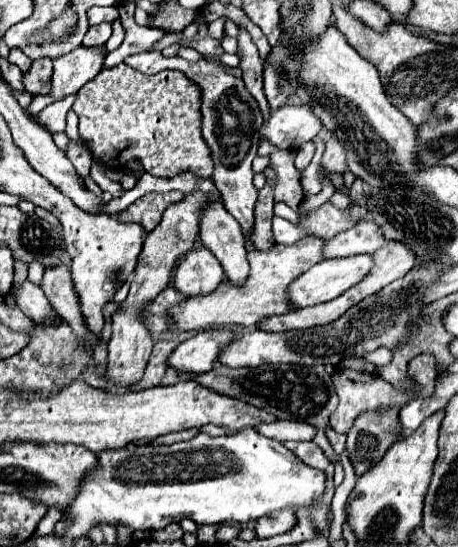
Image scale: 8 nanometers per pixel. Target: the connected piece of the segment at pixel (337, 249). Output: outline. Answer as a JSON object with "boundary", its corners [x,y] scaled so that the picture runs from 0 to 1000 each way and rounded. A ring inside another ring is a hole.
{"boundary":[[[788,404],[762,422],[745,422],[727,437],[710,441],[705,448],[705,470],[731,473],[731,470],[766,470],[788,463],[819,463],[828,452],[841,448],[836,430],[828,430],[828,415],[810,404]]]}

